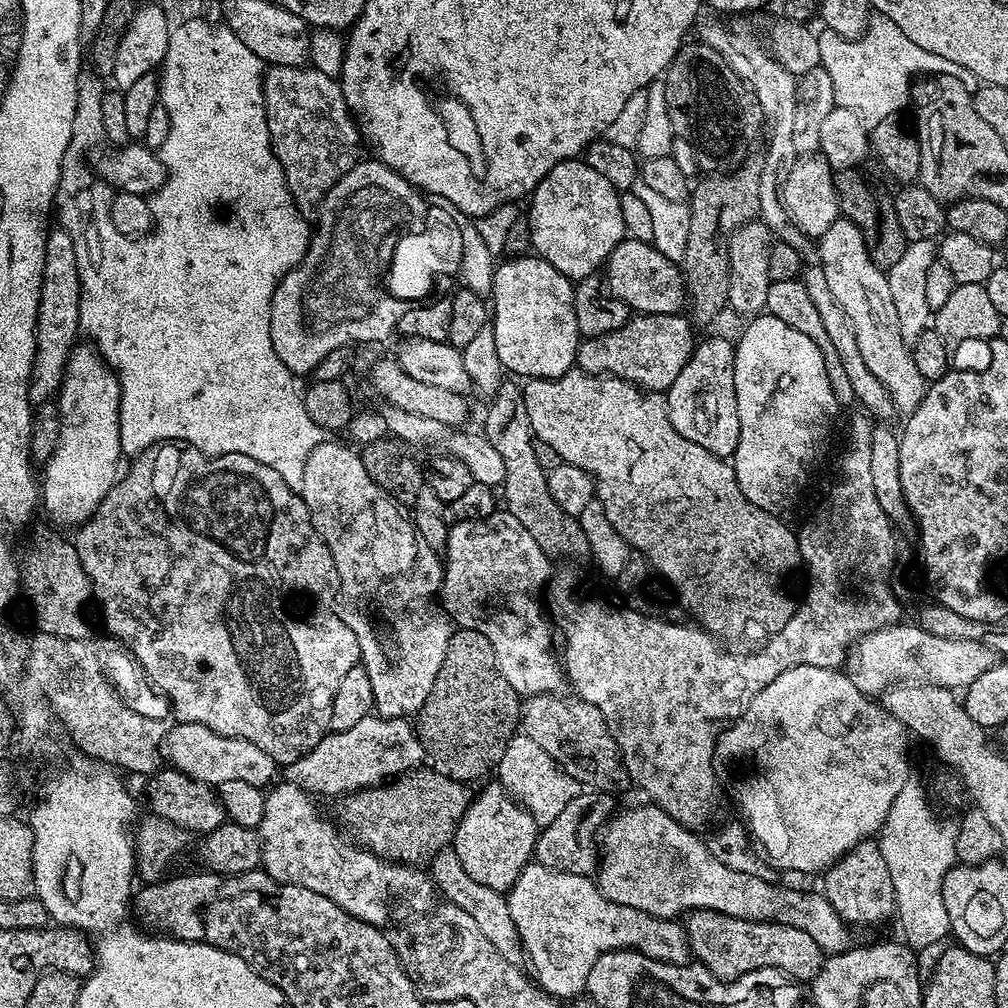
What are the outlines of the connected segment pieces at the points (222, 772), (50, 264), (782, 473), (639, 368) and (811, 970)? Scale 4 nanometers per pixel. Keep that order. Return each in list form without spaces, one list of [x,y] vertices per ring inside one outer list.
[[[173,723],[166,737],[166,756],[167,759],[168,756],[172,759],[169,761],[178,771],[213,786],[219,786],[222,782],[241,780],[264,788],[277,779],[275,776],[278,765],[274,757],[266,754],[266,750],[254,746],[254,742],[246,742],[246,738],[223,736],[210,726],[201,724]]]
[[[56,226],[46,238],[44,281],[40,287],[36,319],[36,353],[32,380],[28,384],[28,398],[33,405],[47,404],[59,393],[68,359],[80,335],[80,275],[74,258],[74,242],[70,242],[70,234]]]
[[[757,314],[745,324],[748,325],[745,326],[740,341],[737,339],[734,344],[736,350],[736,357],[732,363],[734,366],[734,394],[738,402],[738,426],[740,429],[738,430],[736,454],[731,457],[730,463],[736,472],[736,481],[742,494],[746,494],[746,498],[750,498],[750,502],[754,502],[754,506],[780,510],[776,508],[786,507],[799,494],[800,487],[807,482],[808,471],[816,464],[816,443],[827,434],[828,427],[831,426],[832,419],[835,418],[836,411],[838,411],[838,405],[834,398],[834,390],[830,386],[830,378],[826,374],[826,362],[822,358],[822,350],[818,350],[818,346],[814,342],[810,342],[810,338],[806,338],[806,334],[794,330],[794,326],[786,326],[786,322],[782,322],[782,318],[774,318],[767,314]]]
[[[684,314],[633,315],[618,330],[581,339],[576,351],[575,367],[582,372],[611,374],[620,380],[629,380],[636,387],[649,392],[667,393],[674,378],[682,374],[682,366],[686,366],[686,362],[692,357],[694,339],[692,340],[691,326],[693,327],[689,317]]]
[[[698,908],[687,913],[686,931],[691,955],[720,980],[737,980],[742,974],[759,968],[776,968],[797,982],[811,981],[818,975],[820,966],[826,959],[825,953],[820,951],[818,942],[814,942],[814,938],[810,938],[806,930],[798,930],[789,924],[778,924],[770,920],[739,920],[724,912]]]

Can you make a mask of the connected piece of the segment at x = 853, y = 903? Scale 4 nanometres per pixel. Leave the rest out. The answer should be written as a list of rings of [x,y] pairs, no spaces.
[[[869,838],[853,846],[844,857],[832,864],[822,877],[824,877],[822,894],[849,926],[880,924],[894,916],[897,911],[894,882],[890,882],[886,858],[882,858],[882,850],[875,839]]]

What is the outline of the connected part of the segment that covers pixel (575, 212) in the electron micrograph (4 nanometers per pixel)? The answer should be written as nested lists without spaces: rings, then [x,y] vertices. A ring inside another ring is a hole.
[[[580,163],[554,166],[554,170],[543,176],[539,186],[530,193],[532,209],[526,212],[528,232],[532,235],[531,251],[573,282],[593,275],[612,252],[608,248],[608,240],[600,240],[600,232],[596,232],[596,224],[592,224],[592,212],[596,212],[596,208],[592,208],[592,204],[584,204],[584,196],[588,196],[588,192],[592,192],[592,184],[596,184],[596,176],[592,176],[596,168],[591,163]],[[556,180],[580,180],[580,184],[576,184],[576,188],[580,188],[580,200],[572,200],[572,204],[556,200]]]

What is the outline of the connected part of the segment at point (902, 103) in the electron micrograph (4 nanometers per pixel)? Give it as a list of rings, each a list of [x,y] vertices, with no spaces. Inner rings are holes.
[[[879,14],[869,19],[865,32],[856,40],[844,40],[838,33],[831,31],[826,36],[820,41],[820,63],[825,70],[832,68],[832,60],[844,60],[844,64],[848,64],[848,56],[852,56],[852,76],[856,76],[856,80],[876,80],[872,88],[880,88],[880,84],[888,80],[884,88],[892,92],[892,108],[898,114],[903,113],[909,103],[910,85],[914,78],[941,72],[958,78],[958,82],[962,82],[962,86],[970,90],[975,89],[978,84],[976,76],[970,74],[970,70],[950,62],[950,58],[938,58],[938,54],[930,54],[930,50],[922,50],[922,46],[910,42],[910,38],[906,38],[906,34],[902,34],[902,30],[898,30],[898,26],[890,22],[890,18]]]

